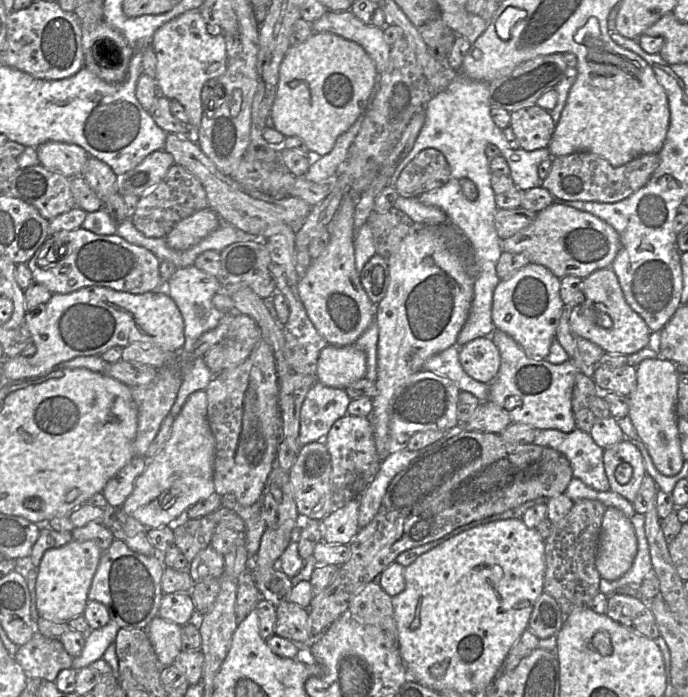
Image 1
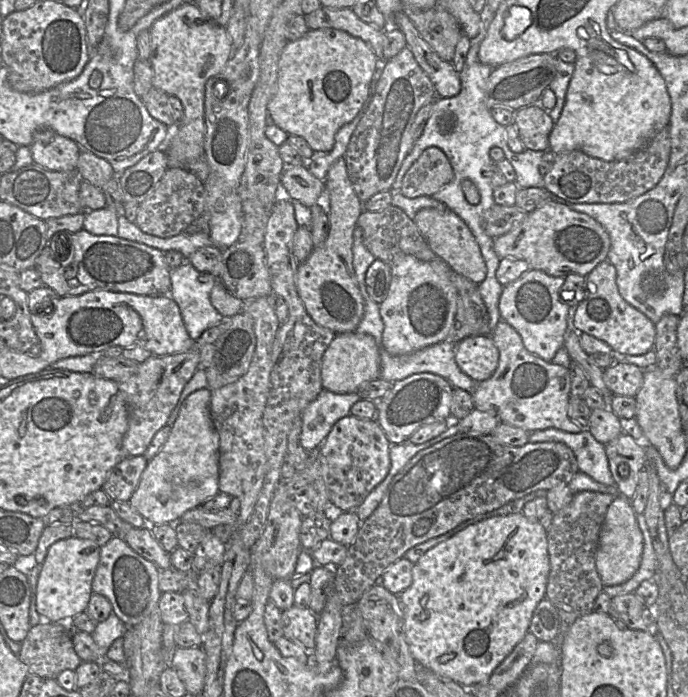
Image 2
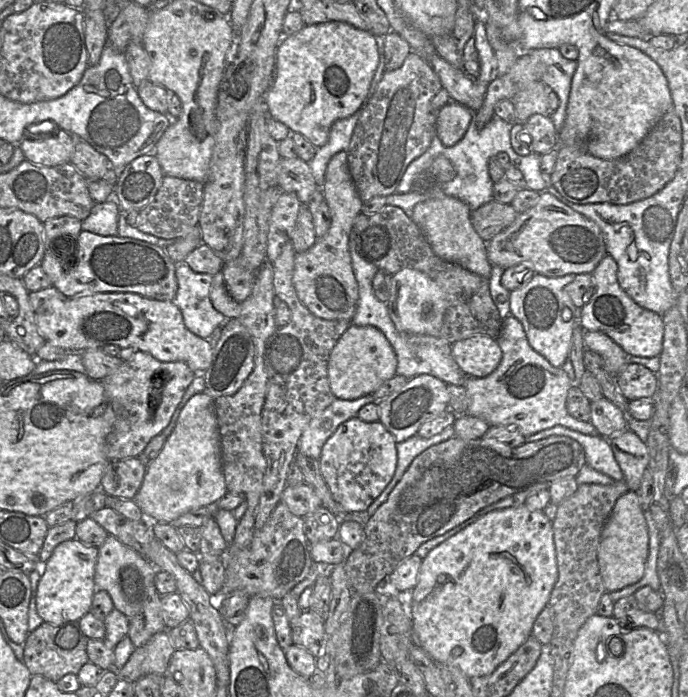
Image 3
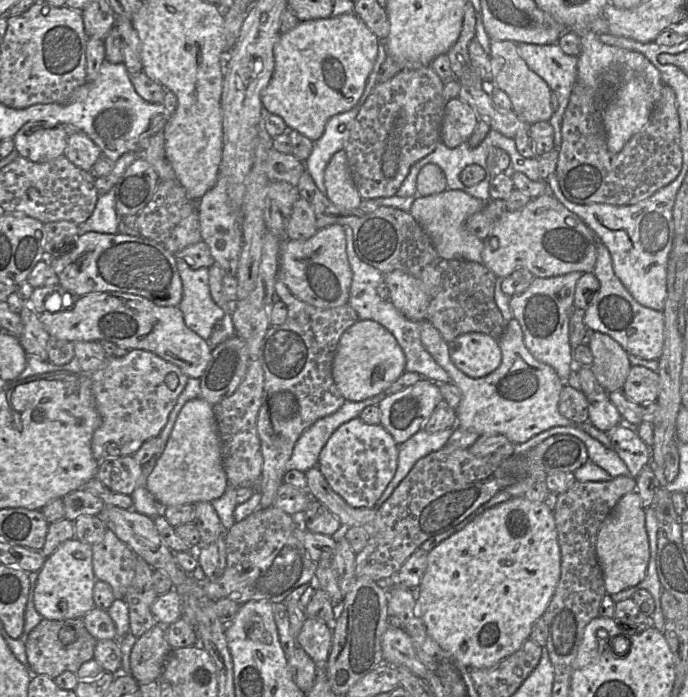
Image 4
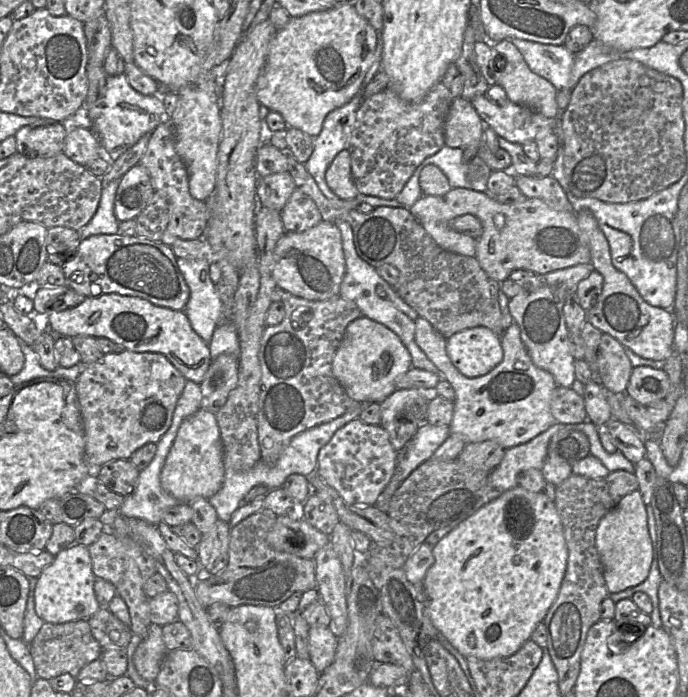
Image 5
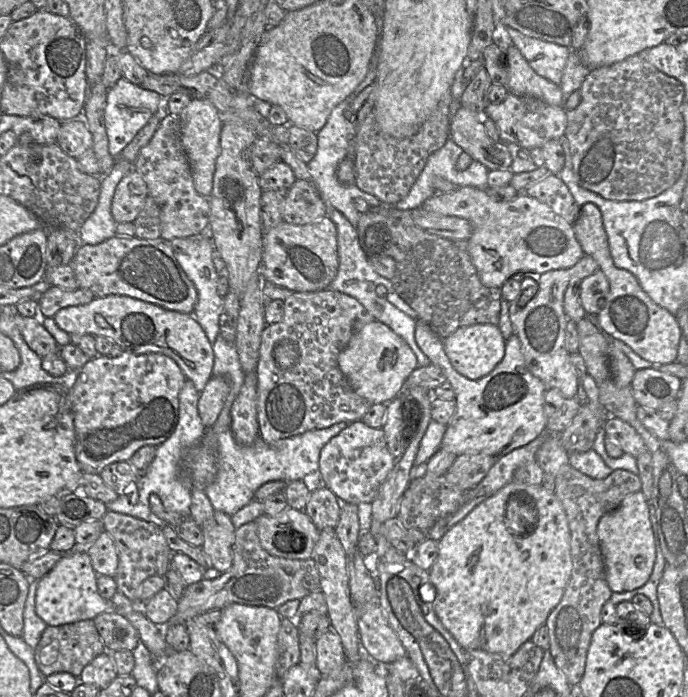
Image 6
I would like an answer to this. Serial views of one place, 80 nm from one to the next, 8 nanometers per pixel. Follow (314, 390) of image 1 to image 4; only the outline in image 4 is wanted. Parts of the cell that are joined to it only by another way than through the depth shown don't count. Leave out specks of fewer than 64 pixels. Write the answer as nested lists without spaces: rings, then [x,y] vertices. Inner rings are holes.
[[[374,396],[359,402],[346,401],[333,414],[317,420],[295,443],[292,455],[285,465],[285,472],[288,470],[306,472],[312,467],[318,467],[320,452],[333,432],[351,419],[359,418],[367,406],[378,405],[382,398],[383,396]]]

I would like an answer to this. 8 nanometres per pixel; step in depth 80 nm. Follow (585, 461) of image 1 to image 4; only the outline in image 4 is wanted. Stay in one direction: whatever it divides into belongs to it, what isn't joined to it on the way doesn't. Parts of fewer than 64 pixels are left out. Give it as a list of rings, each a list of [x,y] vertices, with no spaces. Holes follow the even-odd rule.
[[[579,426],[552,427],[533,436],[526,442],[515,444],[514,453],[526,452],[556,434],[570,434],[583,441],[587,448],[589,460],[607,471],[612,477],[630,476],[628,467],[613,448],[606,447]]]

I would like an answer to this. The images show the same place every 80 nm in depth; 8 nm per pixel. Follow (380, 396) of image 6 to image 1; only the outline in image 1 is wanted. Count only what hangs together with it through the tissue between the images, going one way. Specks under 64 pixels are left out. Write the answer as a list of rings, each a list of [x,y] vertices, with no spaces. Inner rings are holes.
[[[354,344],[328,345],[319,354],[317,380],[331,388],[346,389],[351,383],[365,378],[366,360],[366,353]]]

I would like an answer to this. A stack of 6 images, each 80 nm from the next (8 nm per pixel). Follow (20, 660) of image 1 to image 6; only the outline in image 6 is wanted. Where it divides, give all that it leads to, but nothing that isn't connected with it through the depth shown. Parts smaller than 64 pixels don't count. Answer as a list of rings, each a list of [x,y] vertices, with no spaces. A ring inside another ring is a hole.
[[[82,620],[59,626],[47,625],[33,653],[37,667],[45,677],[66,672],[79,678],[85,666],[105,651],[93,620]]]

